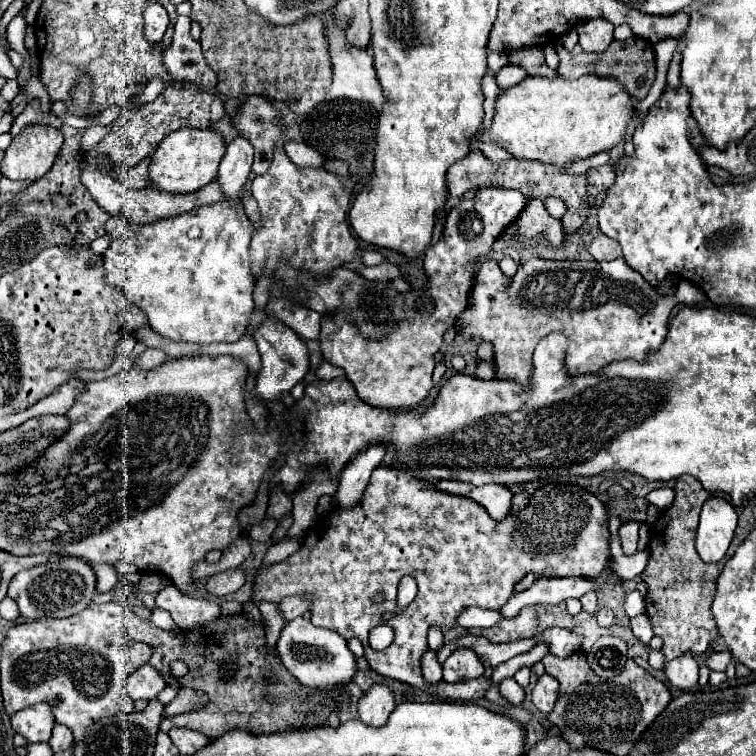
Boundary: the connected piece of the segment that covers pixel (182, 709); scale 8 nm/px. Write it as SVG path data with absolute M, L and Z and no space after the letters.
M181 688L177 692L177 696L165 706L165 716L177 716L177 714L185 714L185 712L195 712L201 710L209 704L209 696L201 690L193 690L193 688Z

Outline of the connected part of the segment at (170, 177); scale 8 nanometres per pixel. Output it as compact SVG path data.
M181 128L167 136L163 144L155 150L149 164L149 184L161 192L169 194L189 194L197 192L217 178L219 162L225 154L225 140L213 130Z

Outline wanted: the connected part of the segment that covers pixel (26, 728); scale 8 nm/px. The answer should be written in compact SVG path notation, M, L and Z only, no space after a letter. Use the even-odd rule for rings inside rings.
M49 704L29 706L11 718L13 730L21 734L23 738L27 738L29 744L49 742L53 724L55 720L53 720L53 710Z

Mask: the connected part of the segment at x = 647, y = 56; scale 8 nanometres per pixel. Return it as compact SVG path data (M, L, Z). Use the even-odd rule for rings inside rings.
M637 36L627 38L627 40L613 40L613 44L609 46L607 52L586 53L572 56L563 46L559 48L558 42L556 52L559 58L559 66L557 73L567 79L577 79L583 75L595 76L615 76L617 80L621 80L625 84L625 88L629 92L633 92L633 96L637 100L643 100L655 80L655 52L653 46L647 40L641 40Z

